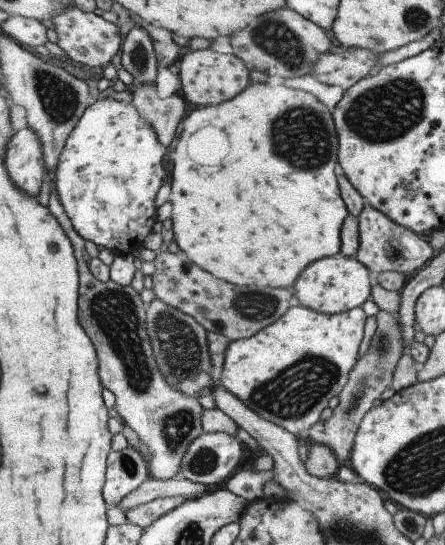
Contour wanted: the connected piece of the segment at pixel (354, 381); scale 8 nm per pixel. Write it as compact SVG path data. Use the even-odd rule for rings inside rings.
M379 311L375 315L375 333L371 335L367 352L357 359L353 368L349 371L348 379L341 392L339 401L333 407L331 417L325 421L317 421L305 431L305 440L327 447L334 456L338 467L342 467L349 460L353 446L353 439L358 433L363 415L373 407L373 401L380 399L381 393L390 387L393 371L397 361L404 354L404 344L397 314Z

